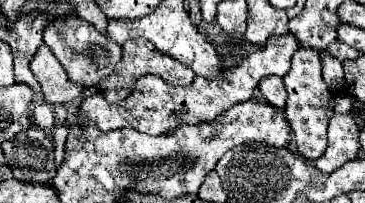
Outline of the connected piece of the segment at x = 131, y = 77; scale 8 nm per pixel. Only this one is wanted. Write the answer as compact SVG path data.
M130 39L130 41L126 41L122 45L122 59L116 65L116 69L96 85L98 93L102 93L106 97L106 101L110 101L110 103L118 103L118 101L126 99L132 93L134 83L146 73L154 73L154 75L162 77L166 83L170 83L170 85L190 85L192 79L194 79L194 71L190 67L182 65L180 61L174 61L172 57L166 57L166 55L158 53L158 49L150 41L146 41L146 39Z

